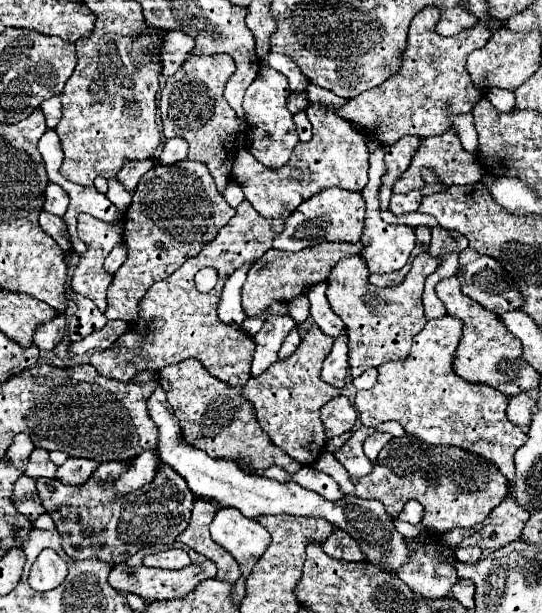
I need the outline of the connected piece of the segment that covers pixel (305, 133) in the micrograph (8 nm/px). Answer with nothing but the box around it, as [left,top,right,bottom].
[294,111,312,141]

